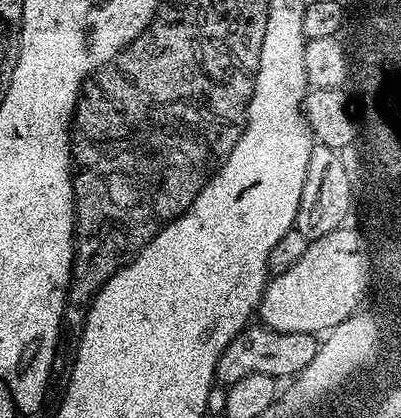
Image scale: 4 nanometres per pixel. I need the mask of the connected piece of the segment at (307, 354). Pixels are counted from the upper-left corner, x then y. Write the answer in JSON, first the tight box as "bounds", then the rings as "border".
{"bounds":[216,324,318,387],"border":[[[253,324],[242,330],[239,336],[235,336],[235,340],[231,340],[231,344],[227,344],[227,348],[219,356],[216,381],[231,387],[239,380],[243,380],[243,376],[256,374],[271,376],[278,380],[289,377],[292,379],[300,374],[303,368],[307,368],[311,360],[315,360],[318,349],[318,339],[312,334],[279,332],[269,329],[264,324]]]}

